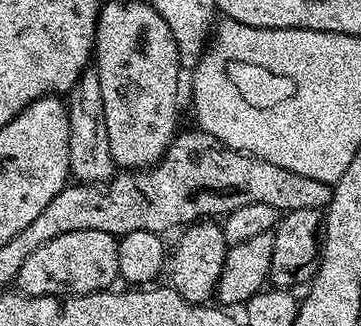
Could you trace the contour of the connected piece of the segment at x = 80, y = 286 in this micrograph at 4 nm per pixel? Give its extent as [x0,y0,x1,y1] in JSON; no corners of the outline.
[17,230,118,296]

